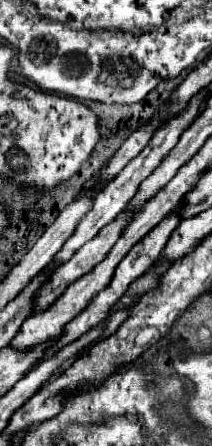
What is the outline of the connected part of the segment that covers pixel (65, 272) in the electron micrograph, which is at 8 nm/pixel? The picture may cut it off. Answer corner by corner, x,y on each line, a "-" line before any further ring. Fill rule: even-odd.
125,209
125,211
121,211
91,241
87,241
79,251
75,251
75,255
67,263
63,263
51,275
51,279
43,285
43,289
37,293
37,297
35,297
35,311
47,309
73,281
77,281
81,275
85,275
95,265
99,265
107,257
107,253
111,251
115,241
121,237
123,229
133,221
133,217
137,213
139,213
139,209

